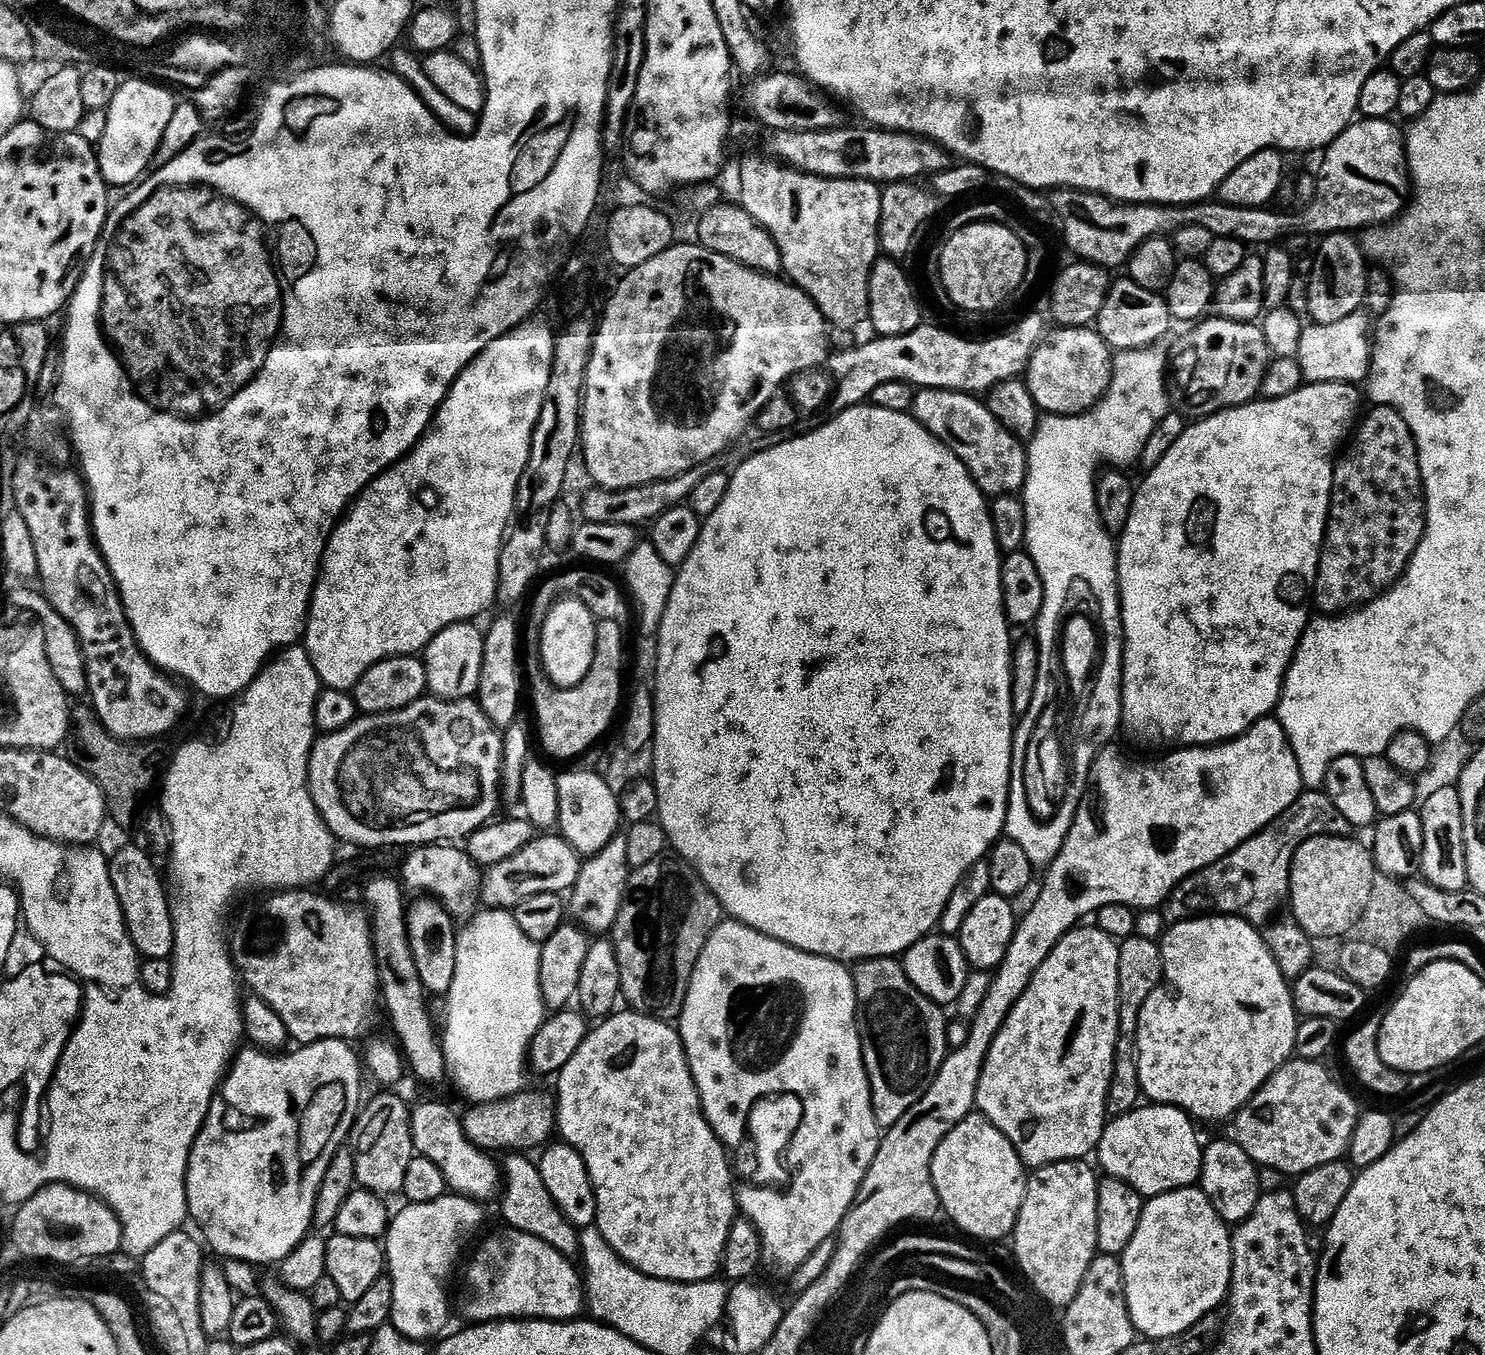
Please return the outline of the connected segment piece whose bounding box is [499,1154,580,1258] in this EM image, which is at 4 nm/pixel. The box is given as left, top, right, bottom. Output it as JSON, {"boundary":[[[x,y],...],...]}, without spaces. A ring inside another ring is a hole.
{"boundary":[[[508,1154],[502,1162],[502,1195],[500,1212],[509,1229],[513,1232],[525,1232],[550,1246],[567,1258],[577,1255],[580,1249],[580,1233],[558,1210],[556,1203],[542,1182],[542,1174],[535,1163],[527,1160],[524,1154]],[[504,1192],[504,1197],[503,1196]]]}

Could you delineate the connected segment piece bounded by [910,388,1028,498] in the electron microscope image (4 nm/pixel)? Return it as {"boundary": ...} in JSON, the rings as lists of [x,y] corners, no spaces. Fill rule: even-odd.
{"boundary":[[[922,388],[912,397],[911,415],[917,422],[946,445],[957,459],[964,463],[969,475],[980,487],[985,497],[995,498],[1007,494],[1016,494],[1024,487],[1024,480],[1028,476],[1028,454],[1025,445],[1011,432],[1005,430],[1002,422],[990,414],[987,403],[983,399],[966,392],[945,392],[943,388]]]}

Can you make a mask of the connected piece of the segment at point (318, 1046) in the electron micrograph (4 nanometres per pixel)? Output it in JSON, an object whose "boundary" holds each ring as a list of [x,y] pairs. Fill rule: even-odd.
{"boundary":[[[347,1039],[343,1040],[319,1040],[316,1044],[306,1044],[297,1047],[295,1050],[297,1052],[292,1052],[289,1056],[280,1056],[284,1054],[273,1054],[268,1050],[261,1050],[256,1046],[248,1046],[245,1052],[237,1051],[235,1053],[234,1059],[231,1061],[230,1067],[227,1069],[226,1075],[221,1079],[220,1087],[217,1088],[215,1096],[212,1098],[212,1105],[208,1107],[208,1113],[204,1119],[204,1125],[200,1128],[199,1134],[196,1136],[196,1140],[192,1144],[192,1153],[188,1158],[188,1173],[184,1179],[184,1186],[186,1188],[186,1198],[188,1199],[188,1214],[189,1217],[194,1221],[196,1219],[196,1224],[198,1227],[204,1231],[203,1239],[206,1241],[208,1239],[208,1244],[213,1248],[214,1251],[220,1255],[220,1258],[227,1258],[229,1260],[244,1260],[245,1263],[251,1264],[253,1266],[259,1266],[259,1264],[272,1264],[272,1266],[279,1265],[280,1261],[285,1260],[292,1251],[298,1247],[304,1240],[304,1237],[309,1235],[310,1228],[314,1222],[314,1217],[316,1214],[316,1195],[319,1194],[320,1188],[324,1185],[324,1179],[328,1173],[328,1164],[334,1158],[334,1154],[339,1148],[345,1147],[346,1141],[349,1139],[352,1126],[356,1122],[357,1115],[362,1107],[362,1099],[360,1100],[360,1072],[362,1076],[362,1060],[356,1052],[351,1048],[349,1041]]]}

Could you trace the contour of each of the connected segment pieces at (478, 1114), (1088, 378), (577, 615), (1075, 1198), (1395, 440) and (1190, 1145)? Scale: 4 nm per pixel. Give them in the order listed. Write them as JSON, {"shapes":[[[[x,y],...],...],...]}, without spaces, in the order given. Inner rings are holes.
{"shapes":[[[[525,1090],[517,1096],[508,1097],[507,1100],[476,1104],[461,1117],[464,1136],[475,1148],[481,1150],[528,1150],[524,1148],[536,1147],[539,1149],[553,1139],[552,1132],[554,1136],[558,1128],[558,1104],[551,1095],[549,1096],[544,1092]]],[[[1095,327],[1049,331],[1028,359],[1026,383],[1041,413],[1050,416],[1081,416],[1104,399],[1112,381],[1113,349]]],[[[561,598],[553,604],[550,614],[540,631],[540,660],[544,663],[544,672],[557,688],[572,688],[582,682],[590,670],[596,645],[597,619],[580,600]]],[[[1063,1160],[1057,1164],[1047,1164],[1044,1168],[1037,1168],[1028,1177],[1028,1189],[1026,1190],[1026,1196],[1022,1202],[1022,1208],[1016,1218],[1016,1228],[1012,1231],[1010,1237],[1010,1243],[1012,1248],[1016,1251],[1016,1260],[1020,1263],[1019,1271],[1023,1274],[1030,1274],[1032,1280],[1038,1285],[1035,1293],[1051,1297],[1057,1303],[1063,1303],[1067,1306],[1070,1302],[1074,1302],[1074,1298],[1078,1294],[1078,1290],[1082,1284],[1082,1278],[1086,1276],[1086,1270],[1090,1268],[1090,1262],[1098,1254],[1096,1243],[1098,1242],[1098,1186],[1100,1180],[1098,1179],[1098,1172],[1088,1165],[1088,1162],[1084,1160]]],[[[1383,406],[1371,410],[1369,416],[1367,413],[1359,421],[1332,469],[1332,501],[1314,581],[1314,604],[1324,614],[1343,614],[1375,600],[1378,594],[1391,588],[1404,575],[1424,537],[1426,509],[1414,434],[1410,434],[1410,426],[1406,426],[1398,410]]],[[[1154,1103],[1144,1107],[1137,1106],[1125,1116],[1105,1123],[1098,1149],[1103,1175],[1126,1182],[1145,1198],[1193,1187],[1199,1181],[1204,1161],[1204,1148],[1196,1137],[1197,1125],[1181,1108]]]]}

